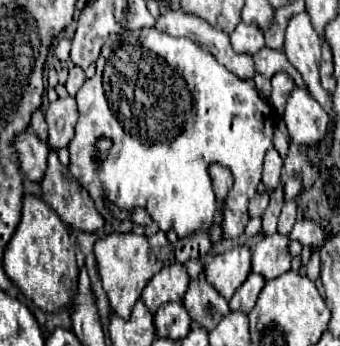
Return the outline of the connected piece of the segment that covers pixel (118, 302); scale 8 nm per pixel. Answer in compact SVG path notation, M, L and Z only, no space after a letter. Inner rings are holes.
M158 230L154 236L140 236L134 232L128 232L128 234L114 232L114 234L96 242L94 254L96 254L98 272L100 272L104 290L108 294L110 306L112 306L114 314L122 316L124 320L130 318L132 306L140 298L148 280L162 266L170 266L174 262L174 246L168 242L168 238L162 230Z

